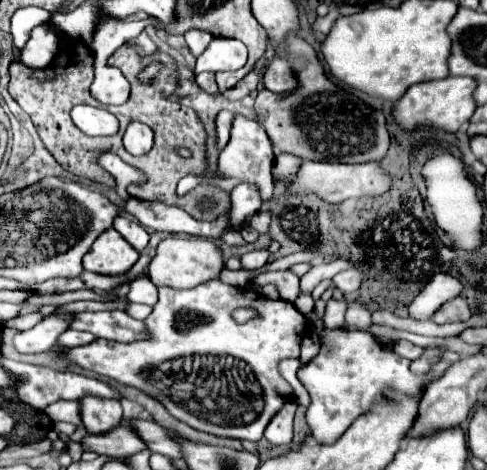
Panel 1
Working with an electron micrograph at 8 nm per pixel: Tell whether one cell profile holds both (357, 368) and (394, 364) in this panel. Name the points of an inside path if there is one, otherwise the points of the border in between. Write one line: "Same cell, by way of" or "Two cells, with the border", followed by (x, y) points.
Same cell, by way of (374, 368)

